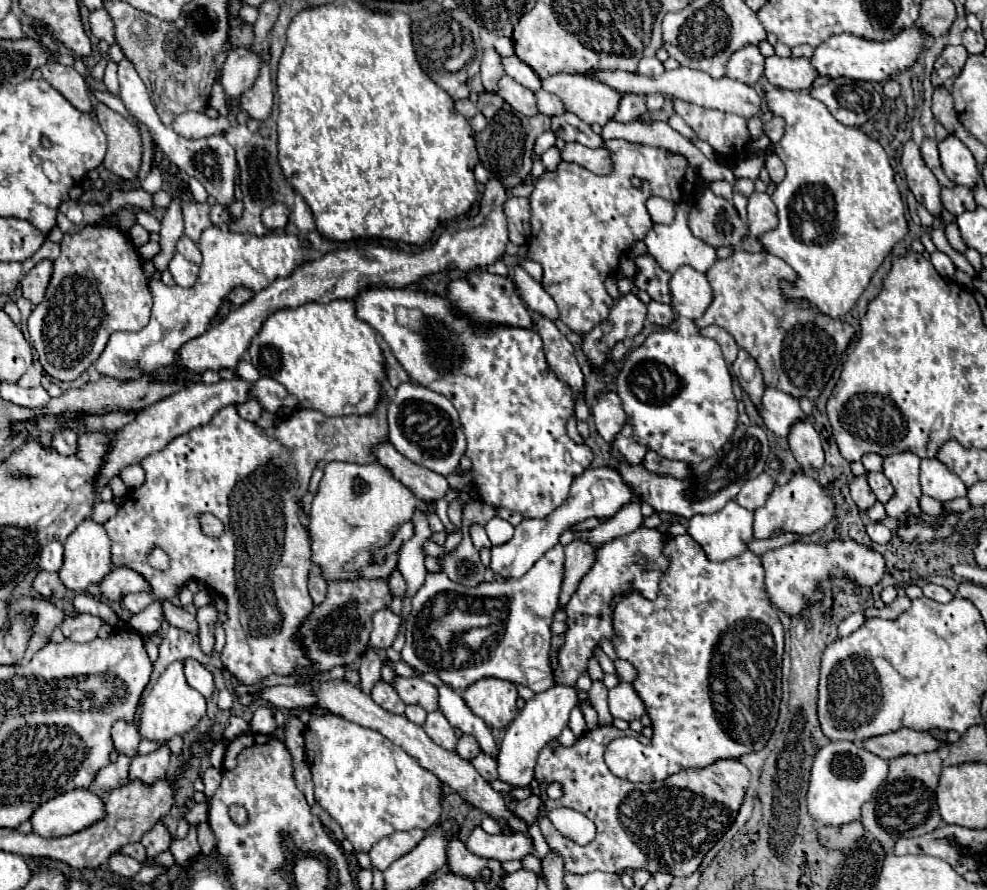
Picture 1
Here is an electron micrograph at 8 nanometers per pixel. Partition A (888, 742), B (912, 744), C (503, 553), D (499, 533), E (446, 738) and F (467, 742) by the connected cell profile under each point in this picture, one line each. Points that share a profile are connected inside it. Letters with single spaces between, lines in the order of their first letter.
A B
C
D
E
F

